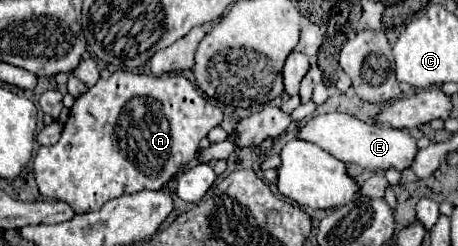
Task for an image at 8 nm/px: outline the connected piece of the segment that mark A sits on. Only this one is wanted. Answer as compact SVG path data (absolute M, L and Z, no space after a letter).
M116 71L110 79L98 79L84 95L80 95L64 125L56 145L40 149L34 159L34 175L44 197L66 201L74 213L98 211L106 201L144 189L162 189L176 171L188 165L198 151L198 143L208 131L222 123L220 107L212 105L186 77L182 75L138 75Z

